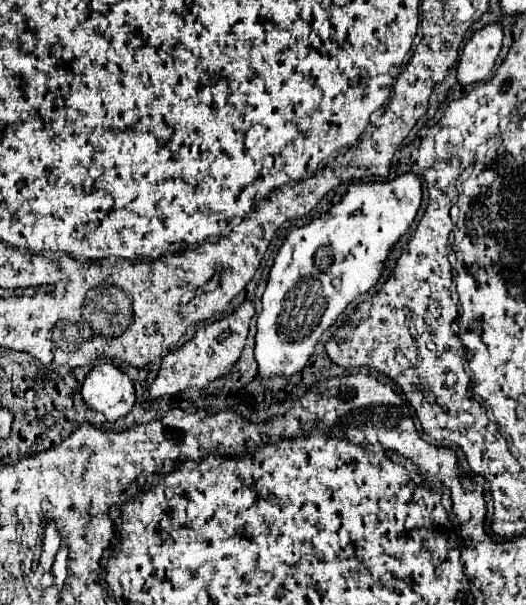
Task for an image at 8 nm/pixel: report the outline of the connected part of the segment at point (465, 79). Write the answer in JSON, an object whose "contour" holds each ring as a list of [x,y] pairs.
{"contour":[[[489,24],[471,36],[457,62],[457,82],[461,86],[477,84],[491,74],[501,50],[501,40],[503,30],[499,24]]]}

